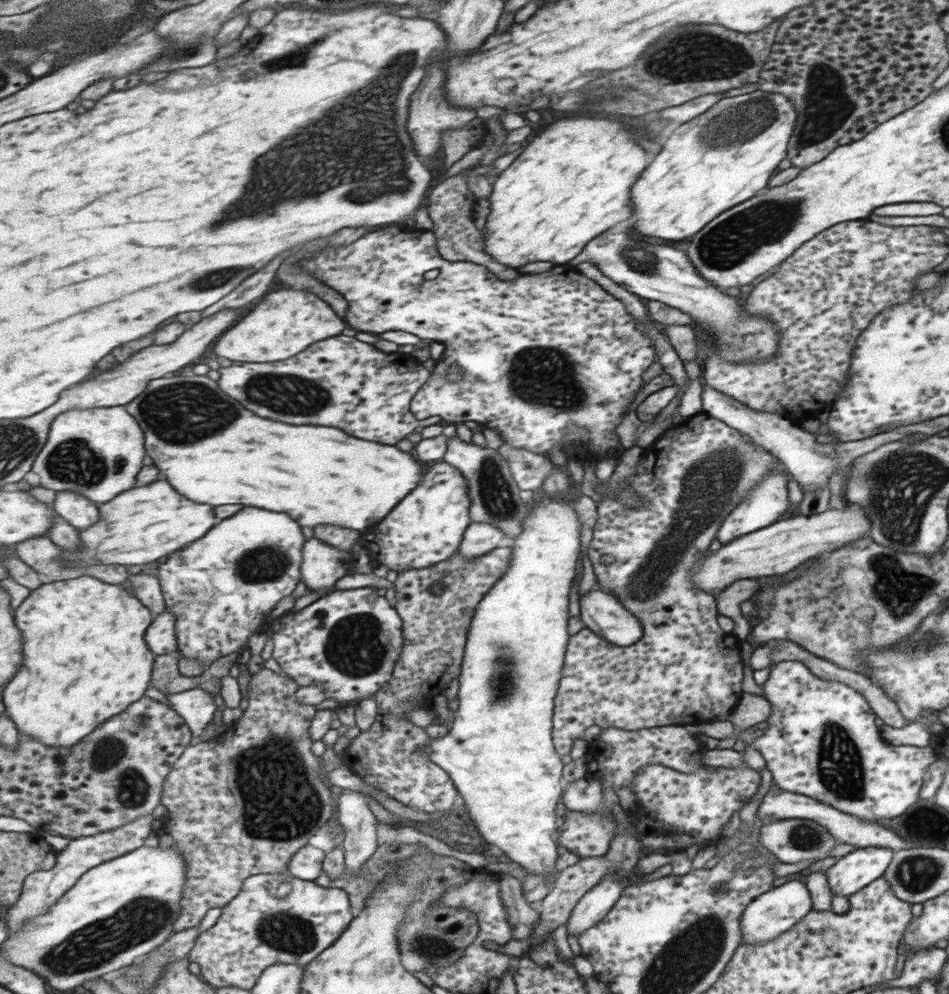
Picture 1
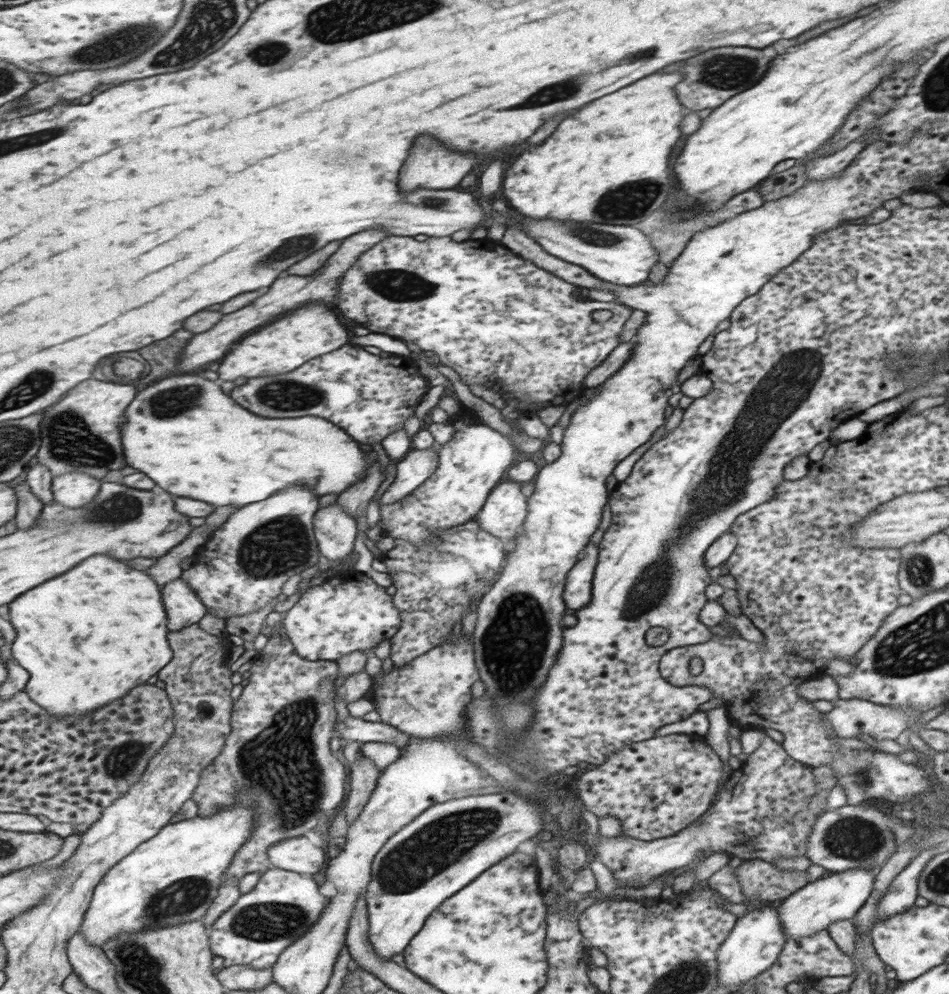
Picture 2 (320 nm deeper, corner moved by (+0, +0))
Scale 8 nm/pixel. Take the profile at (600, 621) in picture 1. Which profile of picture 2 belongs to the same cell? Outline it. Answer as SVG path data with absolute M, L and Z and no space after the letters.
M593 542L587 544L583 558L570 568L563 592L563 599L566 601L567 608L577 611L588 606L589 598L592 598L594 568L598 562L597 552L597 545Z

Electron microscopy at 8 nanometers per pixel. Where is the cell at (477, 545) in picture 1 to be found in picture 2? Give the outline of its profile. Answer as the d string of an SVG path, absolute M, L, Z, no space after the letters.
M503 481L486 498L486 503L482 505L481 511L474 517L482 529L486 529L494 537L498 537L503 542L508 542L514 535L519 533L523 524L523 519L527 515L527 504L525 496L521 494L522 484L517 481Z

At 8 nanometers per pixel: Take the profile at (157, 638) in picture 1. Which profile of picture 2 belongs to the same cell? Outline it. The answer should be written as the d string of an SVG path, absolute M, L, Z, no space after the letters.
M182 576L167 583L161 589L170 632L197 624L205 614L208 614L209 608L190 582Z

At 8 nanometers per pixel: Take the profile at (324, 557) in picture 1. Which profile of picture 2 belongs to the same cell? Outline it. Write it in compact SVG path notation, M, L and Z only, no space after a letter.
M341 504L320 508L314 523L319 552L330 564L341 562L354 553L357 522L353 516L347 516L347 512L343 512Z

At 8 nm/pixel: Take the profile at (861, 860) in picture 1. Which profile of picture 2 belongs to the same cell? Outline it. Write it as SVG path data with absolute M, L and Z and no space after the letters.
M850 868L843 872L829 872L825 877L807 883L778 902L777 909L785 940L813 936L819 931L825 931L836 920L853 919L871 895L877 871L873 868Z

